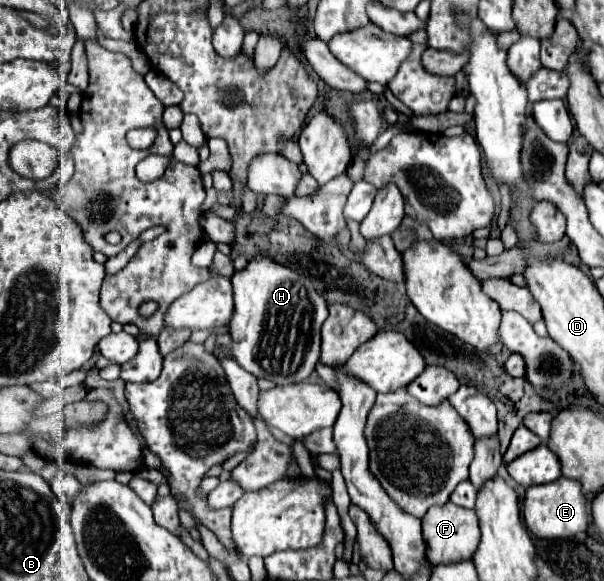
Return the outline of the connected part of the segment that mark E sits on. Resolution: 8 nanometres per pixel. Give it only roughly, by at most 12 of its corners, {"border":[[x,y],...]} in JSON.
{"border":[[580,482],[530,486],[524,524],[538,538],[588,528]]}

